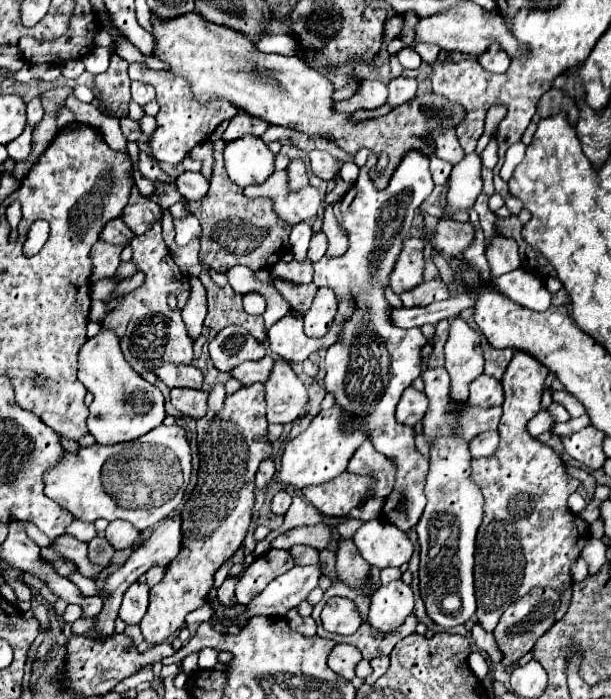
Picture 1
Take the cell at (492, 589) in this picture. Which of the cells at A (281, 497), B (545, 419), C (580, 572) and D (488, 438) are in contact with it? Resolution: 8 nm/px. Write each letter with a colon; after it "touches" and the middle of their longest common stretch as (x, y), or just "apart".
A: apart
B: touches (528, 424)
C: touches (570, 569)
D: touches (494, 451)

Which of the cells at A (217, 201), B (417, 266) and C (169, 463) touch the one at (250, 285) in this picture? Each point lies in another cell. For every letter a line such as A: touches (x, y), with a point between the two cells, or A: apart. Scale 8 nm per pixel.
A: touches (240, 264)
B: apart
C: apart

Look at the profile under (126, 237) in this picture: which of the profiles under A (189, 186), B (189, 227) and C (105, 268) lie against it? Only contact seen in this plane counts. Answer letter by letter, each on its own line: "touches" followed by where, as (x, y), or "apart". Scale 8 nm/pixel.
A: apart
B: apart
C: touches (111, 243)

